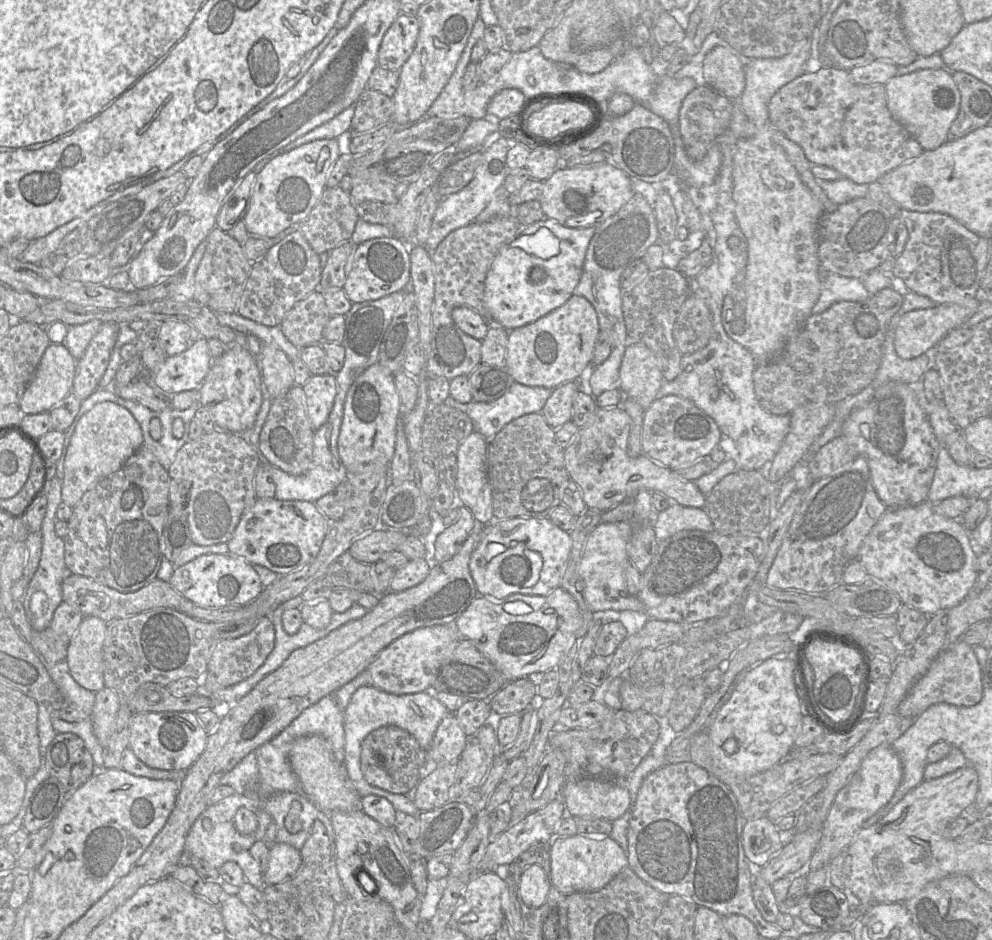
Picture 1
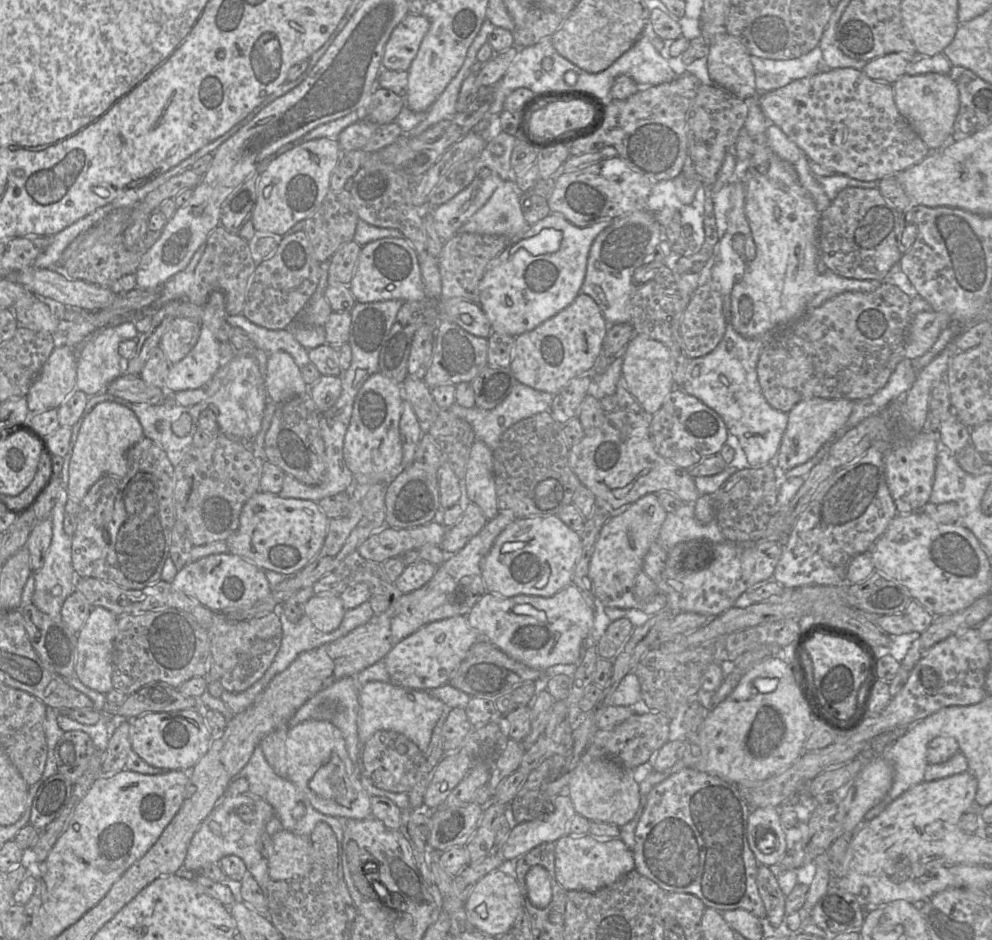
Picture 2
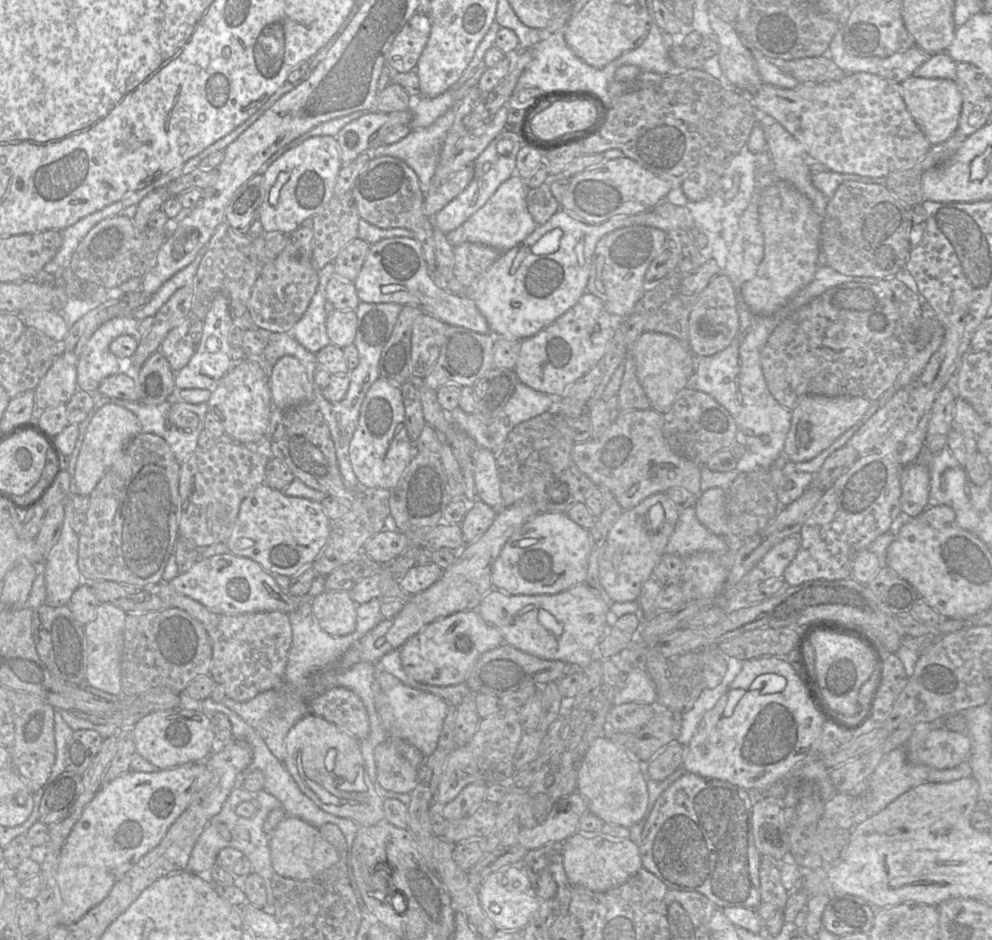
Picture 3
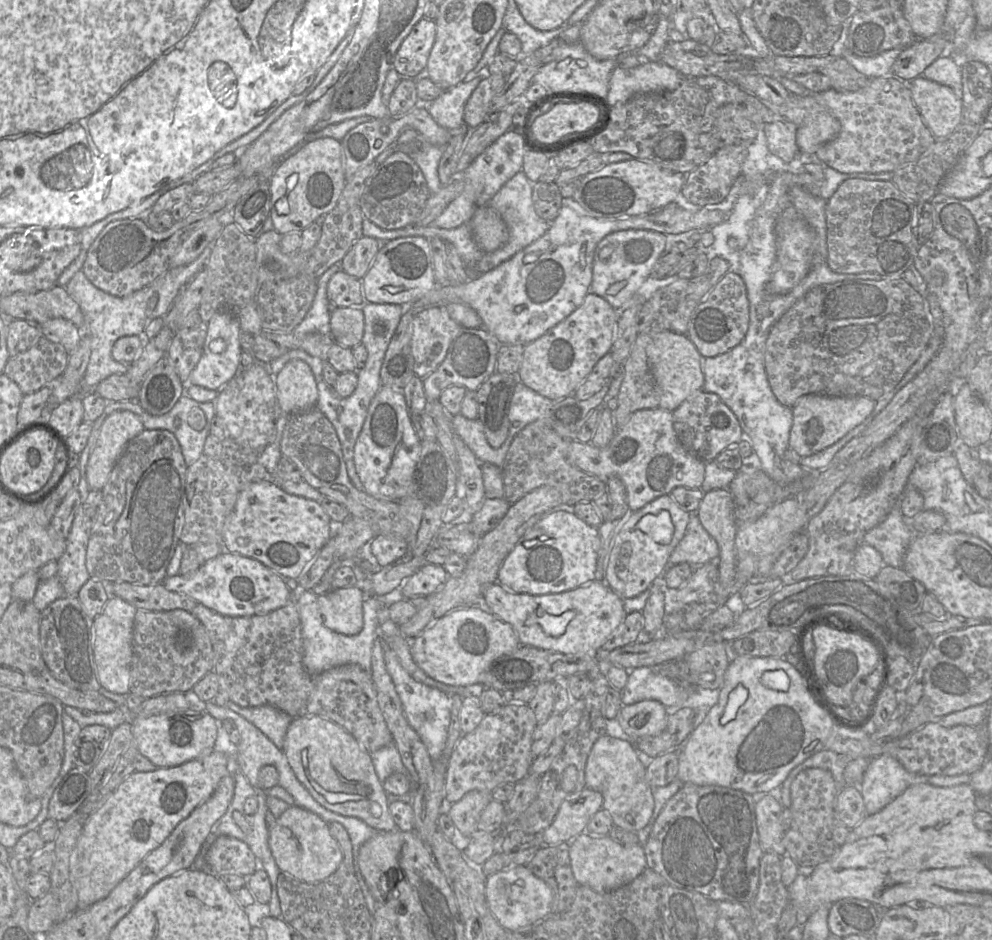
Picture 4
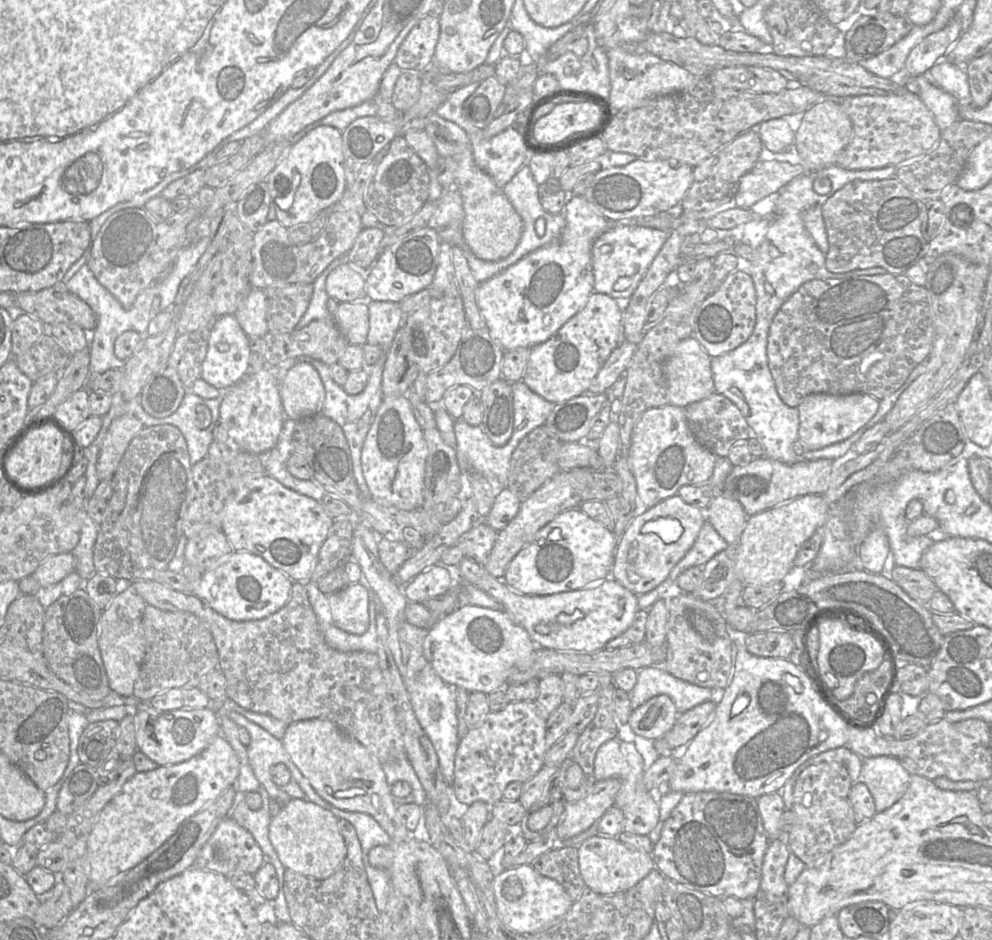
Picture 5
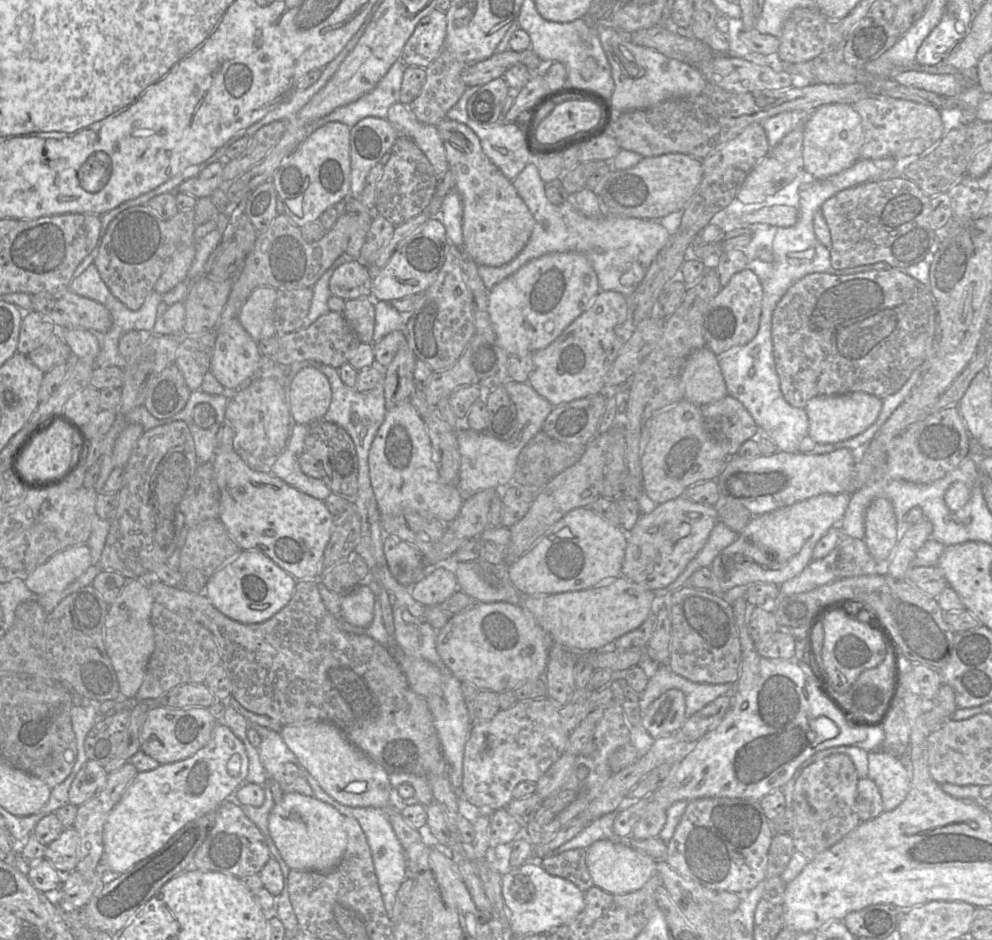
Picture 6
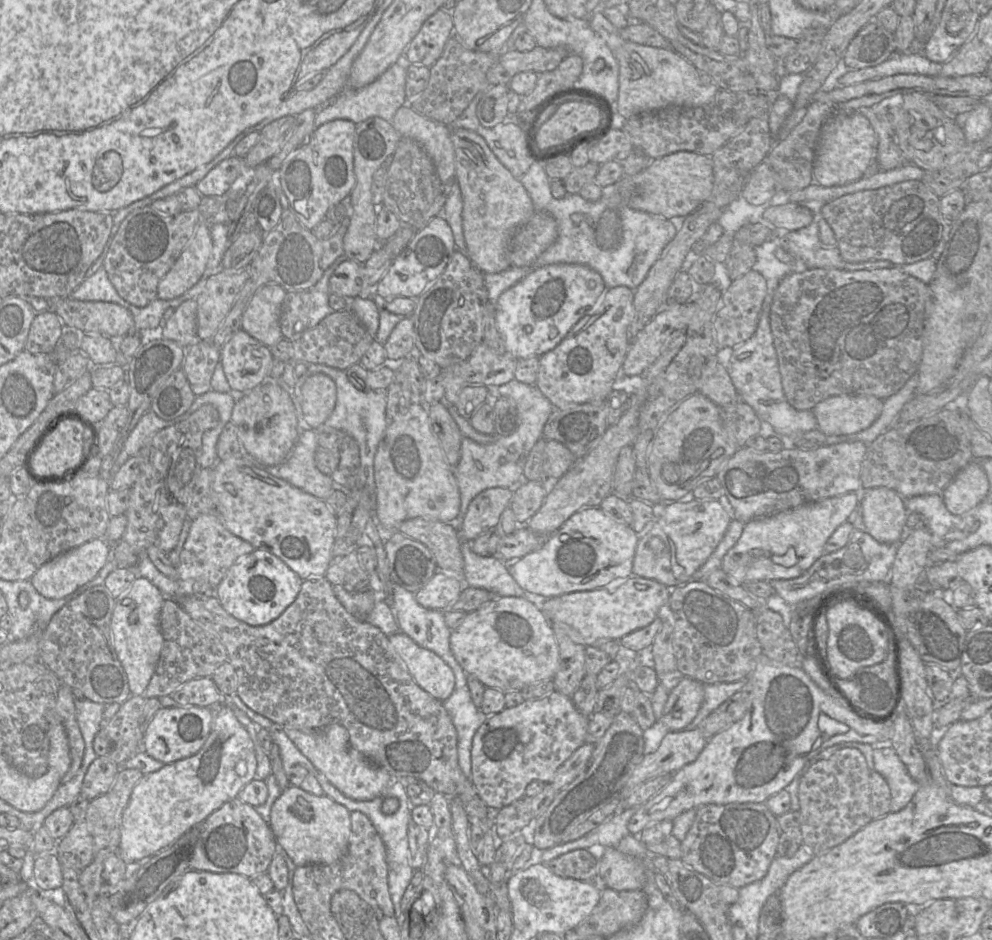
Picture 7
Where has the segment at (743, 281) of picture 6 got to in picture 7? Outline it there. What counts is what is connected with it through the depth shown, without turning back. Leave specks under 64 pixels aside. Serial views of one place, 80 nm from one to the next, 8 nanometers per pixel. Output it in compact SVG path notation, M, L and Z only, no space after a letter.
M753 269L732 282L722 294L722 302L714 319L715 342L719 350L738 346L755 334L766 295L767 281Z

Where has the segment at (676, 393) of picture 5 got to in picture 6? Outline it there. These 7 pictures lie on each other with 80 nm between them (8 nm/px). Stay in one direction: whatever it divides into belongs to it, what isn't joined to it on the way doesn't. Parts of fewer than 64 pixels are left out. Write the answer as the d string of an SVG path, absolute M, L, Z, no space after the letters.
M708 347L697 349L689 355L680 378L684 399L697 406L728 395L717 355Z

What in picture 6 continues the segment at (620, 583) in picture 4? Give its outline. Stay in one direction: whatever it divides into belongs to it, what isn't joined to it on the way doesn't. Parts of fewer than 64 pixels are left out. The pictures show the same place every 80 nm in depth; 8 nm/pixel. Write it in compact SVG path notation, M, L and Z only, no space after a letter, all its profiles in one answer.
M685 496L657 505L651 513L642 514L634 527L626 533L627 545L621 576L652 591L665 588L677 579L703 548L717 522L719 518L713 506L693 502Z

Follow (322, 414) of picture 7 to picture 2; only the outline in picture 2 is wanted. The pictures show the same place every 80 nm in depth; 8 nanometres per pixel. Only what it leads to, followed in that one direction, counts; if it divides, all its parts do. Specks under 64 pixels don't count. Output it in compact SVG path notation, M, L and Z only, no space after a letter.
M285 351L268 355L264 382L268 397L277 405L297 396L308 396L309 393L300 368Z

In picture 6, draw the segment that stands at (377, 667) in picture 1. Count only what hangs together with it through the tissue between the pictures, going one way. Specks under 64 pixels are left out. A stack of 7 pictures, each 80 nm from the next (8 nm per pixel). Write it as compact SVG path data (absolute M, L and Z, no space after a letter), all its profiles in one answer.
M508 602L477 603L454 614L444 627L437 631L436 649L443 663L460 682L473 683L479 690L501 693L543 678L550 647L554 641L519 604Z

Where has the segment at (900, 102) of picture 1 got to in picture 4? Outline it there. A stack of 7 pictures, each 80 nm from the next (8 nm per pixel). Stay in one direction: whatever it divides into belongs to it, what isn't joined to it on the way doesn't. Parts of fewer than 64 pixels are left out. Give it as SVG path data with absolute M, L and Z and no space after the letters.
M923 75L908 83L912 100L935 139L949 136L962 121L960 94Z

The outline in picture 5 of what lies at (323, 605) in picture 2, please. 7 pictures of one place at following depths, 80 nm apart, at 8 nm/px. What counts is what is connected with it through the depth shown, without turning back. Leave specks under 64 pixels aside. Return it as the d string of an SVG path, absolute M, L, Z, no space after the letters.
M355 583L328 595L333 624L350 634L361 635L369 626L369 593Z

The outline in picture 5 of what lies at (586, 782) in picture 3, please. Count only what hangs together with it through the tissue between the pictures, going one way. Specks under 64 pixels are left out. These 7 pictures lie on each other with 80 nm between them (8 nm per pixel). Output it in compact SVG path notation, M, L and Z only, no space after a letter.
M613 738L598 749L594 760L596 781L618 778L621 787L615 797L614 806L624 814L623 831L636 835L648 835L659 820L659 796L661 790L648 791L643 783L644 762L633 743Z

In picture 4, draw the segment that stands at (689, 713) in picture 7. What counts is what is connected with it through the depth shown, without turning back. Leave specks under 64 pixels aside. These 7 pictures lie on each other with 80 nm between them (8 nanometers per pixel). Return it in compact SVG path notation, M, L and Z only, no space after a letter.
M643 700L635 704L623 705L616 720L631 739L638 739L663 731L667 716L667 709L663 704L656 700Z

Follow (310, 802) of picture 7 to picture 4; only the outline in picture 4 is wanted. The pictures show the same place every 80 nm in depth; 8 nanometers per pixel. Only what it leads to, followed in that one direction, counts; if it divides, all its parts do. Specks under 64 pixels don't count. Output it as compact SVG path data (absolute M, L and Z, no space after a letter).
M295 804L290 805L269 830L269 846L281 872L298 880L317 883L332 875L339 867L342 850L320 816Z

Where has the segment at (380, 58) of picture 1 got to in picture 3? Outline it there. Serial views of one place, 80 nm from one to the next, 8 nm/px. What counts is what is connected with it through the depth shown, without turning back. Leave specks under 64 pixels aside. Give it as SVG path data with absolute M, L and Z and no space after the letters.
M414 14L395 37L386 65L401 73L415 71L431 31L428 16Z

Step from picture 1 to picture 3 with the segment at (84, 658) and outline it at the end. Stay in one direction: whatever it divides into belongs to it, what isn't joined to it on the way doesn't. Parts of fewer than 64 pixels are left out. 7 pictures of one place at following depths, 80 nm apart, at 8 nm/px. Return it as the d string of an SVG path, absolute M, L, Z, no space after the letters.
M100 603L97 607L95 619L84 626L87 683L113 695L119 695L122 692L121 655L126 616L127 613L121 608L111 603Z

